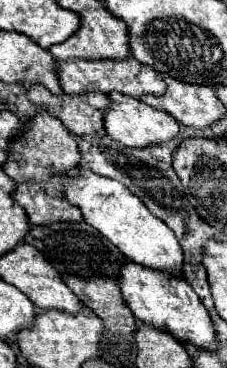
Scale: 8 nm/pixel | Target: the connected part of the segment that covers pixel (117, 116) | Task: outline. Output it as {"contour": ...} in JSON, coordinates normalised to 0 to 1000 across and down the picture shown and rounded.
{"contour":[[[489,247],[480,274],[489,280],[454,313],[454,334],[463,334],[454,345],[498,378],[515,378],[568,399],[621,405],[621,399],[648,399],[656,389],[744,383],[789,356],[789,334],[753,313],[727,313],[727,302],[700,302],[683,291],[639,285],[612,269],[577,269],[568,258],[533,258],[524,247]]]}

